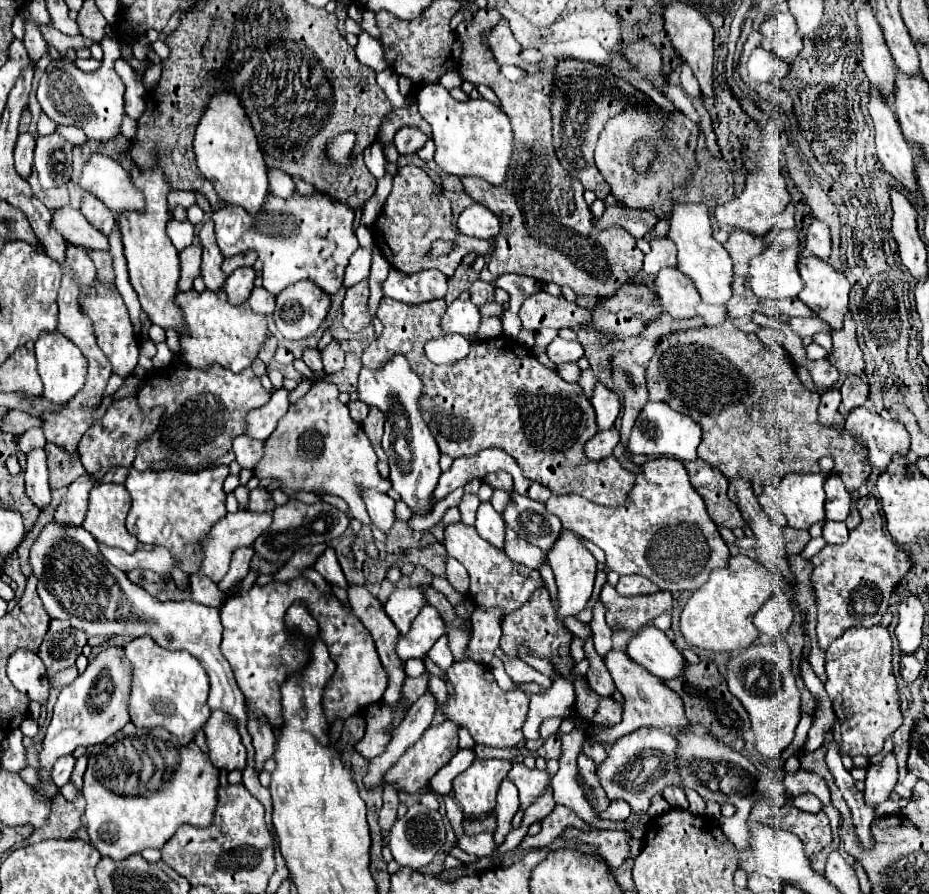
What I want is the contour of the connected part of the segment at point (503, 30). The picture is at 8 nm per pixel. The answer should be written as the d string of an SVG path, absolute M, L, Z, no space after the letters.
M501 18L497 26L493 26L491 30L483 32L481 34L483 42L487 44L487 48L493 52L493 58L497 64L515 64L515 66L521 66L529 72L537 72L537 66L535 64L523 64L519 60L519 42L513 38L511 30L509 30L509 22L507 18Z

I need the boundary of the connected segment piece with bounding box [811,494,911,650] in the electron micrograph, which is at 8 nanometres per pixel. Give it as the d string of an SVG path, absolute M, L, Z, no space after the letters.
M871 494L869 496L861 496L861 498L857 498L857 510L861 514L861 524L853 532L849 532L849 540L845 544L827 544L813 558L811 586L813 586L813 592L815 592L815 604L817 604L817 628L815 630L817 630L817 640L819 640L819 648L821 650L827 650L827 646L833 640L837 640L849 628L871 628L871 626L879 624L883 612L887 612L893 588L899 584L899 580L911 568L909 554L903 552L885 534L879 500L875 496L871 496Z

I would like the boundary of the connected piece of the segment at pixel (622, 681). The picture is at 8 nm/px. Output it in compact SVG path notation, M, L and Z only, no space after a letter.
M611 650L605 654L605 666L613 676L613 682L617 686L617 690L623 694L623 698L627 698L627 704L623 708L623 720L617 726L611 726L609 730L605 730L603 734L595 736L601 744L609 744L615 742L643 726L659 726L659 728L667 728L667 730L675 730L675 732L685 732L691 728L689 718L685 716L683 710L683 702L681 698L669 690L667 686L663 686L663 682L659 678L655 678L653 674L649 674L643 666L635 664L623 650Z

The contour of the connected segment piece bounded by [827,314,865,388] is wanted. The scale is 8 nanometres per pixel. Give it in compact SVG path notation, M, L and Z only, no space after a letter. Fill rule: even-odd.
M851 314L845 318L845 326L841 330L831 332L833 338L833 352L827 356L829 364L839 370L839 382L833 388L839 388L849 374L861 374L863 370L863 352L857 344L855 336L855 322Z

